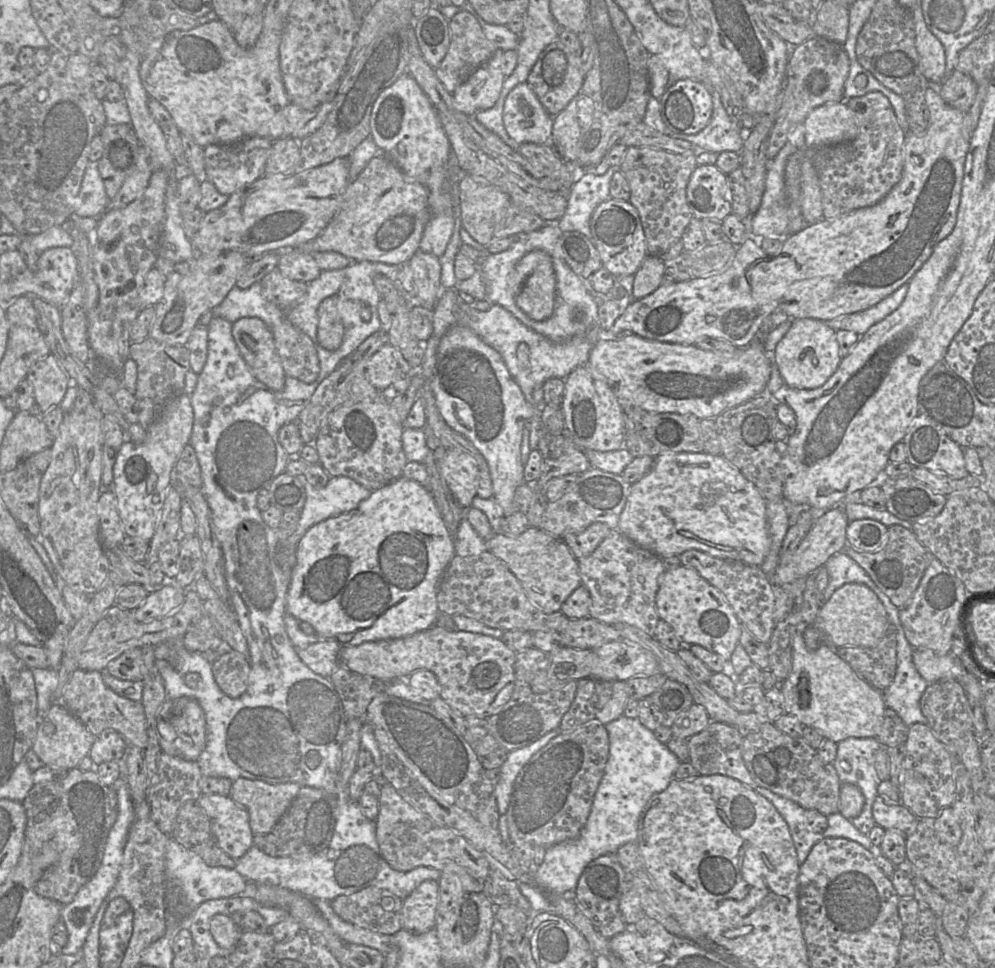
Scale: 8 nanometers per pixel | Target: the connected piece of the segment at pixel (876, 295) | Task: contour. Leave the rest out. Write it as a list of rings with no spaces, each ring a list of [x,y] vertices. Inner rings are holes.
[[[926,84],[924,96],[930,115],[928,126],[923,132],[906,134],[903,145],[903,170],[901,179],[880,202],[873,206],[851,211],[835,219],[822,219],[815,224],[808,225],[800,232],[784,238],[782,250],[777,256],[768,255],[753,238],[748,237],[743,244],[736,246],[736,255],[726,269],[707,277],[691,278],[690,280],[679,282],[663,282],[651,294],[632,301],[615,321],[614,326],[608,331],[630,330],[634,334],[646,339],[687,345],[694,345],[707,338],[716,338],[728,341],[737,348],[747,347],[760,337],[760,328],[764,319],[775,311],[784,312],[790,319],[814,318],[820,321],[830,321],[842,315],[866,310],[892,294],[903,284],[908,283],[929,259],[934,247],[946,238],[955,227],[961,198],[965,160],[970,146],[970,139],[965,139],[962,135],[962,123],[965,113],[948,105],[942,99],[938,92],[940,84]]]

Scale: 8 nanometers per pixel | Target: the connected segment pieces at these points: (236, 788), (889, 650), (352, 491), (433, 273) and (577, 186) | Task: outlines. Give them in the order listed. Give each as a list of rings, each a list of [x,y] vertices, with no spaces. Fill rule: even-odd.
[[[238,778],[233,781],[230,797],[248,812],[252,833],[261,835],[273,829],[300,788],[295,782],[269,784]]]
[[[889,623],[885,635],[875,647],[844,646],[838,648],[837,652],[861,678],[879,691],[884,691],[896,675],[896,628]]]
[[[298,475],[297,478],[305,489],[306,500],[296,530],[290,537],[290,541],[295,544],[298,544],[302,536],[311,526],[330,517],[351,511],[357,507],[361,501],[367,499],[372,493],[372,491],[346,476],[330,477],[328,483],[321,488],[311,485],[304,475]]]
[[[417,252],[408,262],[417,287],[417,296],[414,306],[422,306],[434,310],[441,285],[441,264],[439,257],[432,253]]]
[[[611,166],[602,175],[592,171],[584,171],[579,174],[579,179],[572,185],[567,193],[567,208],[564,215],[557,221],[561,231],[578,231],[592,239],[590,220],[596,207],[610,197],[610,182],[613,174],[620,170],[620,166]]]

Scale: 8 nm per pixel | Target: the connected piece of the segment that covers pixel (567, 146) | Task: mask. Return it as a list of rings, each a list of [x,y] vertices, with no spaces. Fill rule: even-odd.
[[[578,96],[553,117],[551,143],[569,163],[577,163],[579,141],[582,136],[577,115],[577,102]]]

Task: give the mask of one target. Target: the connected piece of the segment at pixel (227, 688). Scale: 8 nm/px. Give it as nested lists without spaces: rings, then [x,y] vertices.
[[[229,650],[212,663],[212,673],[221,691],[230,698],[239,698],[247,689],[249,658]]]

